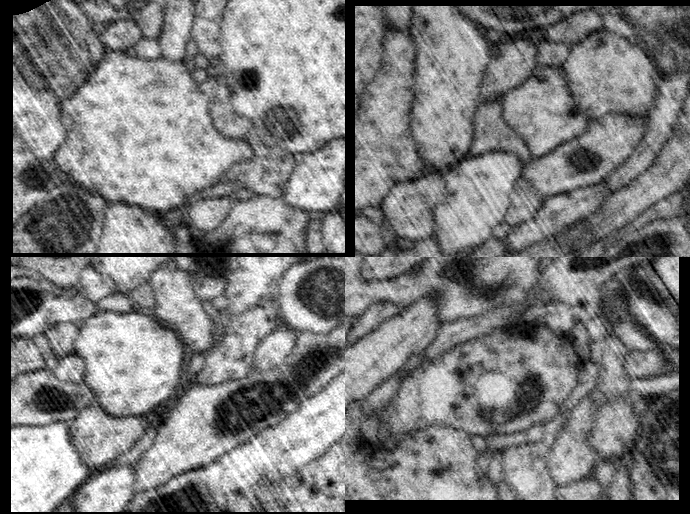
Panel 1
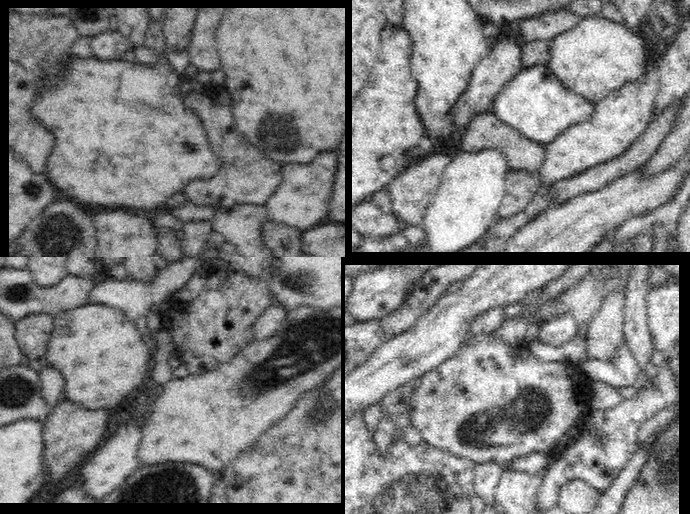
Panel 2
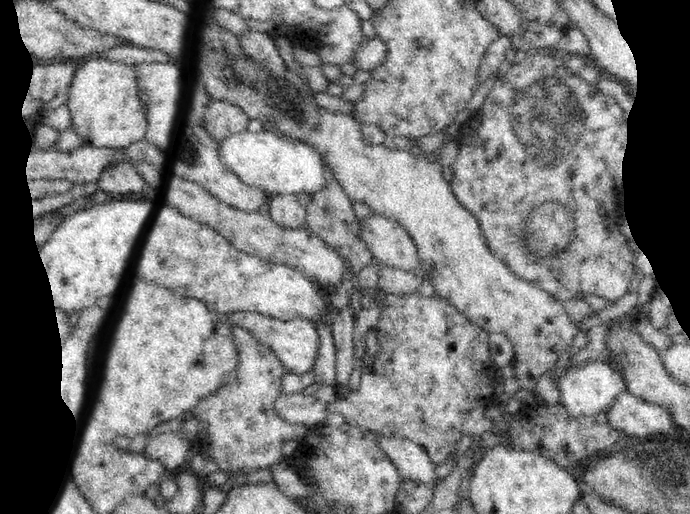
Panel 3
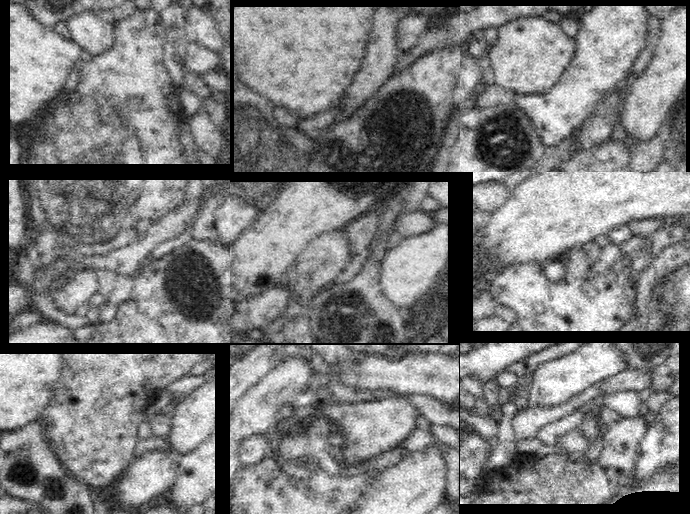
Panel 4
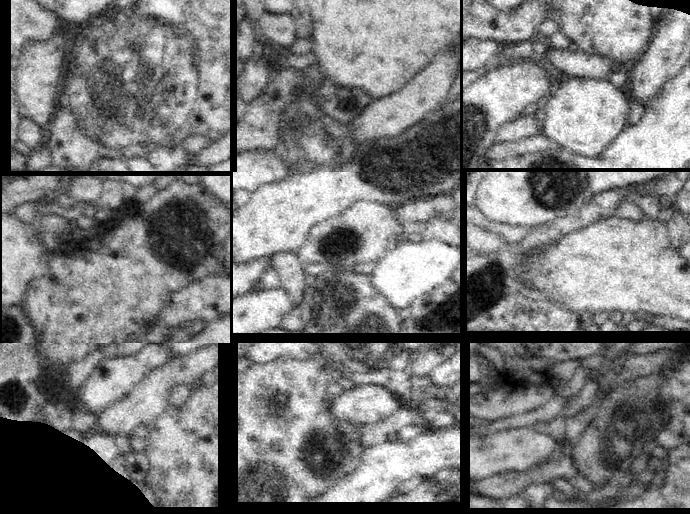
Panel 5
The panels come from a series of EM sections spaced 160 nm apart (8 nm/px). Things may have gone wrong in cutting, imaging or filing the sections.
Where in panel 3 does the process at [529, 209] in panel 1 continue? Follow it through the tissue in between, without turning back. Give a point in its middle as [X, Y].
[222, 120]

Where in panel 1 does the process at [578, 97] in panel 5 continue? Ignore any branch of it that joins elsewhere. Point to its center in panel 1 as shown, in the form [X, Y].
[607, 73]

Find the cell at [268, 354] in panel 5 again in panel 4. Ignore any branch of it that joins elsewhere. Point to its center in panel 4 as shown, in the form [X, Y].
[553, 316]

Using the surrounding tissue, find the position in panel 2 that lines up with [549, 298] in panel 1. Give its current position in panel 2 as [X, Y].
[548, 321]

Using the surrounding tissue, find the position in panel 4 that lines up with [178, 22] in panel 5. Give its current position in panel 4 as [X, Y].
[111, 83]

